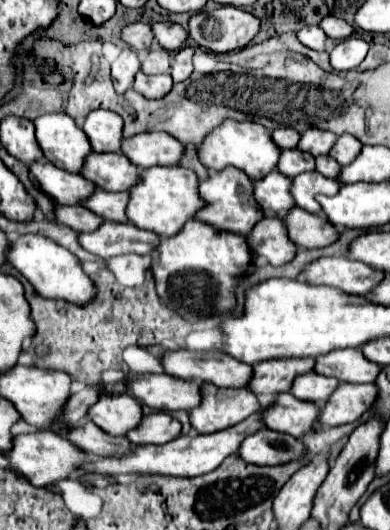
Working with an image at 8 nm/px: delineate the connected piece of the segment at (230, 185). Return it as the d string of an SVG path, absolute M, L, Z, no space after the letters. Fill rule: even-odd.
M228 166L224 170L212 170L208 178L200 180L198 192L200 192L200 198L204 200L204 206L196 212L196 220L210 224L216 230L244 234L244 232L250 232L252 224L256 224L256 220L264 216L260 204L256 204L252 196L252 180L234 166Z

